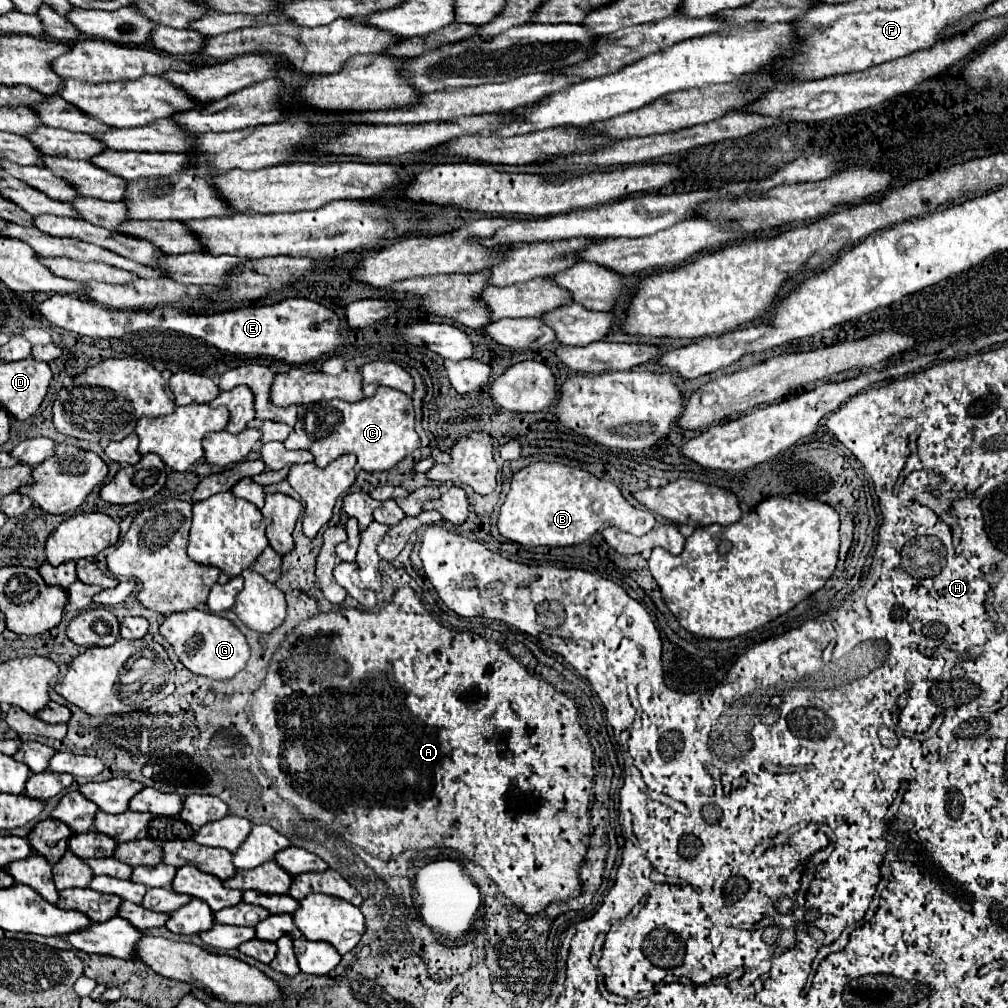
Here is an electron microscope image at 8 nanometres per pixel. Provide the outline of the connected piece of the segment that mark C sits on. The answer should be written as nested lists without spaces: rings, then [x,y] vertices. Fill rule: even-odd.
[[[378,386],[376,394],[358,402],[344,400],[320,400],[308,406],[298,406],[298,422],[294,434],[284,442],[288,450],[308,450],[314,454],[318,468],[326,468],[330,462],[344,454],[354,454],[358,466],[366,472],[382,472],[394,468],[400,460],[420,448],[420,436],[414,430],[412,398],[400,390]]]

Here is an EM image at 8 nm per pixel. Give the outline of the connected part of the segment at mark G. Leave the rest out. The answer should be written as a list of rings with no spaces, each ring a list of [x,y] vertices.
[[[202,610],[174,612],[164,618],[160,632],[174,646],[176,654],[180,656],[180,662],[186,664],[190,672],[208,676],[212,680],[232,678],[246,666],[250,658],[250,646],[244,634],[230,620],[220,618],[216,614],[208,614]]]

